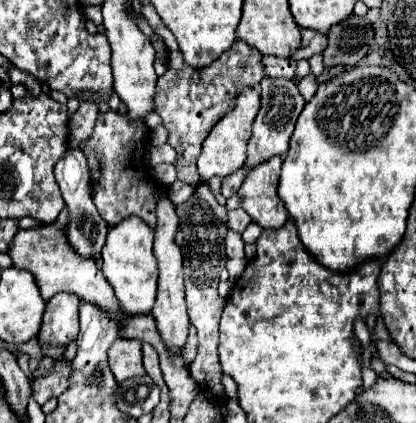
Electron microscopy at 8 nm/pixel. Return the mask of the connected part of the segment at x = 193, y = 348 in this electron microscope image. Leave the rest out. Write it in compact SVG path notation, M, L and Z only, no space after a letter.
M190 326L190 334L188 334L188 340L186 340L186 344L184 344L184 348L182 348L182 358L190 364L192 360L194 360L194 356L197 354L198 348L198 339L197 339L197 331L194 326Z

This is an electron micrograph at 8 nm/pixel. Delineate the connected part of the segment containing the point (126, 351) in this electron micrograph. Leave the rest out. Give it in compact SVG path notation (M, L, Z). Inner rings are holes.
M118 338L108 352L108 362L118 382L124 382L134 376L144 376L146 370L142 366L142 342Z

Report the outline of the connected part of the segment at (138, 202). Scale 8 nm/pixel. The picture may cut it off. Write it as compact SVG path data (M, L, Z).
M110 110L104 116L98 116L94 134L86 144L80 148L84 150L88 164L90 164L90 178L92 178L92 200L100 212L100 216L110 224L118 224L128 216L140 216L152 228L156 224L156 202L154 202L154 188L152 176L148 172L134 172L134 158L138 148L146 142L146 130L140 124L130 124L126 116Z

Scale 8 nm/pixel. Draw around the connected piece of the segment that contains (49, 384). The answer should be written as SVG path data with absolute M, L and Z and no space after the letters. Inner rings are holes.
M62 358L56 360L56 366L54 366L52 374L40 376L32 382L34 400L42 406L52 396L58 396L58 392L62 392L62 388L68 386L68 374L70 374L70 364L64 364Z

